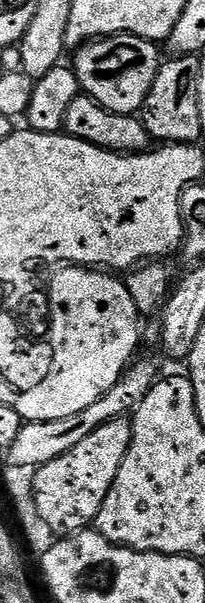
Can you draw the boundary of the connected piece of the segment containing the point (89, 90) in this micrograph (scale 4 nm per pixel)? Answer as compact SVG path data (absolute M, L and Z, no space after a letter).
M108 35L93 39L74 52L75 76L82 94L88 95L97 105L118 115L135 115L142 112L143 102L157 77L161 66L159 51L150 39L136 35Z

